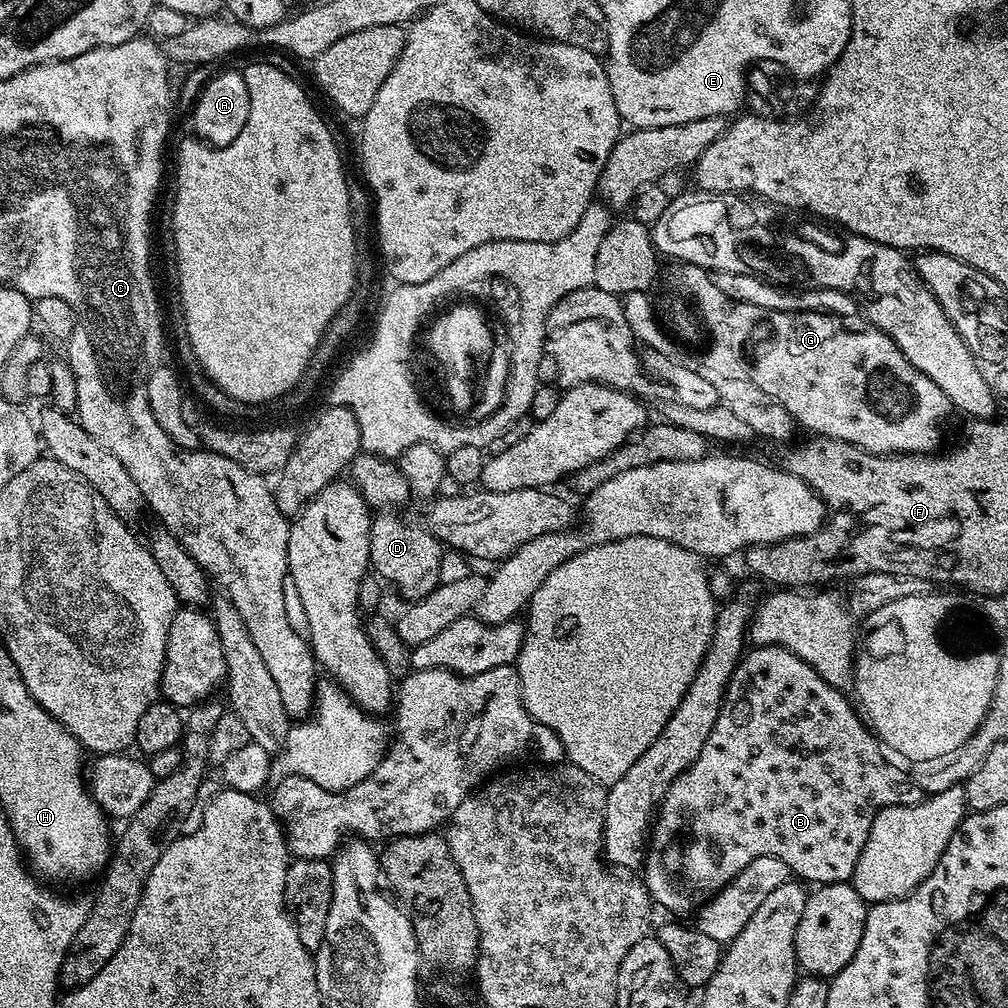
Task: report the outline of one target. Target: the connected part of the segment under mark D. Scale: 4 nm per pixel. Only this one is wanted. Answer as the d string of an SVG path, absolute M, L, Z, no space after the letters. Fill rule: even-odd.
M380 514L370 530L370 568L381 581L396 584L405 601L420 600L441 583L440 559L445 549L423 523L411 524L400 514ZM380 516L380 517L379 517Z

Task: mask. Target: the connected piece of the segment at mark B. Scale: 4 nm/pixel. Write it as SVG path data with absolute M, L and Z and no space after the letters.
M762 644L751 650L741 655L740 663L737 664L732 675L732 681L724 690L720 713L714 722L714 730L710 730L710 738L706 738L706 746L702 746L698 758L694 758L692 765L665 790L658 811L651 821L650 839L646 844L646 859L642 864L642 879L657 909L665 908L668 912L689 911L688 913L691 913L700 907L701 898L707 898L712 893L722 890L737 874L746 870L746 866L750 866L754 858L782 858L782 862L786 862L788 871L793 877L804 882L813 880L813 885L816 886L851 881L854 866L858 862L858 854L866 842L876 813L881 808L889 808L895 804L916 804L922 799L922 792L919 792L910 781L900 780L904 776L902 769L895 768L892 764L884 764L885 753L882 751L880 741L869 731L865 721L858 715L853 701L851 699L848 701L841 689L827 684L810 665L802 662L802 658L798 658L798 654L790 650L779 648L776 644Z

